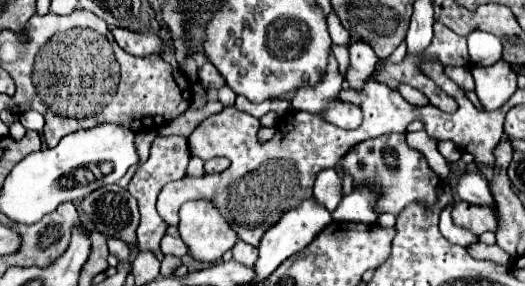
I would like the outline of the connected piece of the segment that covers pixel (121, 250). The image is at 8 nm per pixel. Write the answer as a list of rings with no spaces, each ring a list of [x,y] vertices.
[[[108,239],[108,249],[120,263],[124,263],[130,257],[130,247],[120,239]]]

